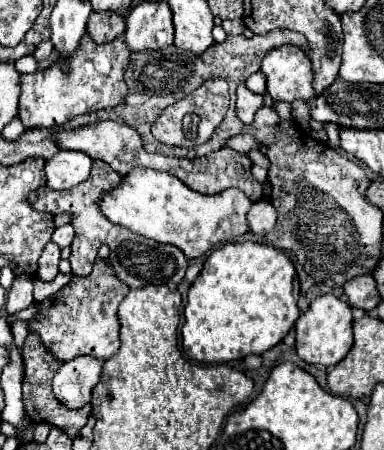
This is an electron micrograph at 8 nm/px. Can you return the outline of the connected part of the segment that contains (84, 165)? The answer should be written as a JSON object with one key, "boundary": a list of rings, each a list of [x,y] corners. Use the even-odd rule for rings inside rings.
{"boundary":[[[60,151],[56,157],[46,161],[46,185],[50,189],[62,191],[80,185],[88,179],[92,169],[92,159],[80,151]]]}

